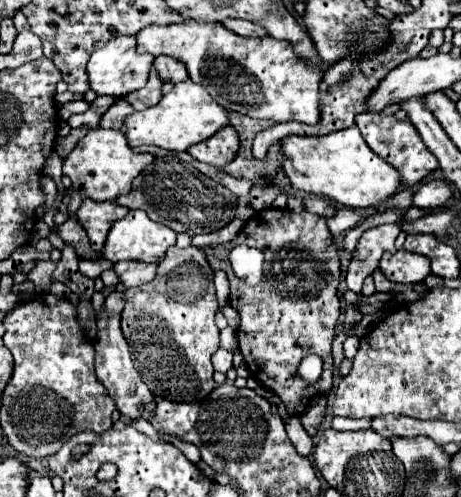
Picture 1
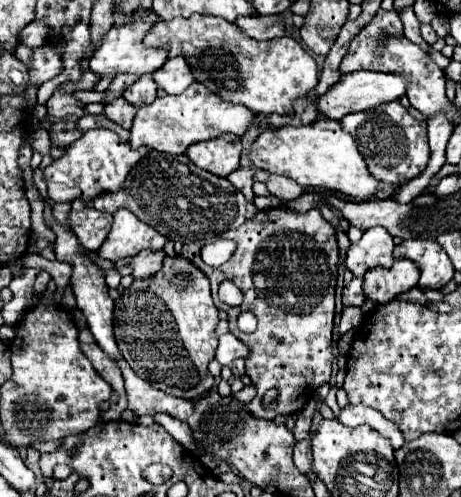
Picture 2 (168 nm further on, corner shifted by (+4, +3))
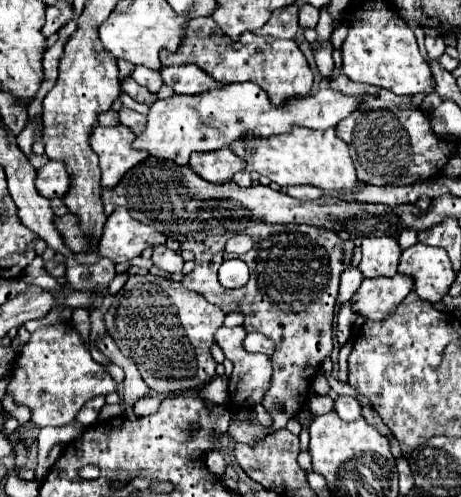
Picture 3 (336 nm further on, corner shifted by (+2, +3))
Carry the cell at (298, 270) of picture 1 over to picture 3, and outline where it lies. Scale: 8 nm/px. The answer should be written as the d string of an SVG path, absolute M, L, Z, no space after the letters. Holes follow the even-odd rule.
M250 223L244 233L254 239L254 247L244 255L226 253L226 237L208 237L204 241L188 239L180 245L180 249L190 249L196 255L194 271L182 279L184 287L204 295L208 303L222 307L226 313L230 313L234 307L242 309L246 315L244 329L248 333L258 331L268 335L278 347L278 351L270 357L274 367L272 385L262 401L266 411L274 417L274 425L262 427L252 423L248 413L236 413L228 431L232 441L254 445L272 431L276 433L284 429L288 419L302 411L318 367L332 353L332 319L340 273L350 265L354 243L350 239L340 239L334 231L296 223ZM226 259L242 259L250 267L250 281L242 289L226 289L220 285L218 267Z

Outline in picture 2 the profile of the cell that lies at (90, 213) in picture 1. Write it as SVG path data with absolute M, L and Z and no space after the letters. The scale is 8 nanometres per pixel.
M80 199L72 201L70 229L78 237L80 245L88 251L98 251L98 247L104 243L106 235L110 233L112 219L114 217L110 213L98 211Z

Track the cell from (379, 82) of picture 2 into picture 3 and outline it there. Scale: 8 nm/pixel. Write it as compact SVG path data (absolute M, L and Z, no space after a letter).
M234 83L234 85L226 85L224 89L204 93L204 95L198 95L198 97L196 95L188 95L188 97L186 95L174 95L170 99L158 99L150 107L148 125L146 125L144 133L136 137L132 147L148 151L156 159L170 159L176 165L186 165L194 151L218 151L218 149L230 145L232 141L240 139L246 133L252 133L252 135L258 135L258 137L272 137L272 135L290 133L294 127L308 127L308 129L336 127L342 119L346 119L352 111L356 111L356 107L358 107L356 97L348 97L348 95L342 95L342 93L332 91L332 89L324 89L324 91L318 91L316 95L308 95L308 97L292 97L286 103L282 103L280 107L274 107L270 103L268 93L262 91L258 85L254 85L254 83Z

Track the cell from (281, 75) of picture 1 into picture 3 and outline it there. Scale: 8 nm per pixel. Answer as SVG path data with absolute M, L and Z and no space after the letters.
M210 17L192 19L186 27L186 35L178 51L172 53L162 50L160 62L163 67L194 63L202 71L218 79L218 83L222 85L252 81L270 95L270 101L274 105L280 105L290 97L308 95L314 81L312 69L308 67L308 61L298 49L296 41L278 41L274 37L258 37L254 33L244 33L238 41L232 41L228 35L222 35L218 25Z

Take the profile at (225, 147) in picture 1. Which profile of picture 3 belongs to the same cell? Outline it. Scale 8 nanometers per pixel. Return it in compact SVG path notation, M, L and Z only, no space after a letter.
M228 147L212 153L194 153L188 165L196 175L210 183L228 183L234 173L244 169L242 159L238 159Z

